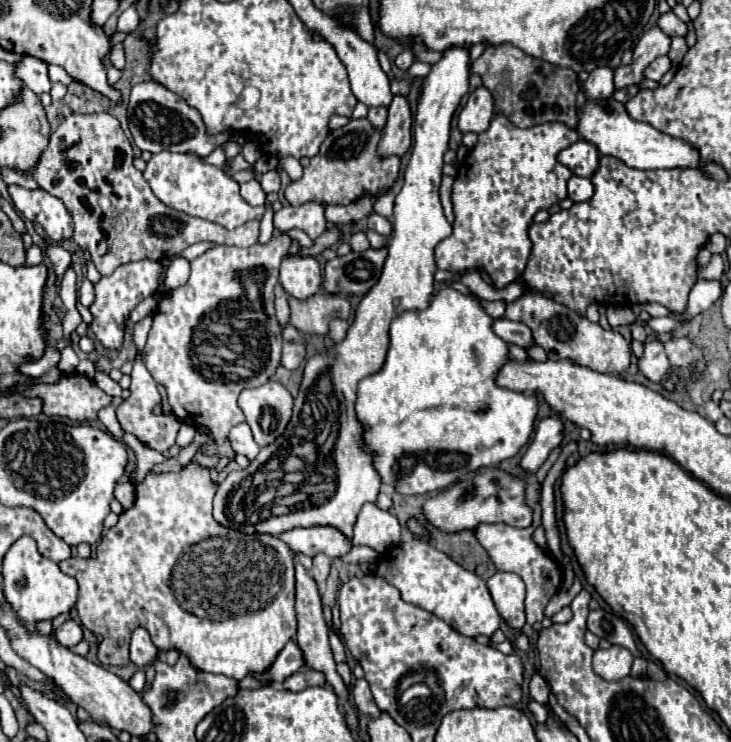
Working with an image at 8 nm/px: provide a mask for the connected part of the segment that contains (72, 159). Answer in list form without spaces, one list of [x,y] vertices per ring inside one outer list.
[[[71,114],[67,116],[61,126],[57,126],[51,132],[47,148],[41,152],[41,158],[37,160],[37,166],[33,170],[21,172],[27,178],[33,178],[43,190],[57,196],[67,210],[73,216],[75,224],[75,236],[73,240],[81,246],[81,250],[87,250],[91,256],[91,262],[103,276],[111,276],[113,270],[121,264],[135,262],[135,260],[161,260],[161,258],[175,258],[179,256],[187,246],[197,242],[215,242],[223,246],[251,246],[259,238],[259,222],[251,220],[235,230],[227,230],[219,224],[193,218],[189,214],[177,212],[169,206],[165,206],[149,188],[143,174],[133,166],[133,148],[123,134],[117,118],[111,114]]]

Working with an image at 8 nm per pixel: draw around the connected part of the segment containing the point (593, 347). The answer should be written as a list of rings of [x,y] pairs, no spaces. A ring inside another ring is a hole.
[[[525,294],[519,300],[507,304],[505,318],[513,322],[523,322],[533,332],[533,342],[539,344],[549,360],[563,360],[569,358],[577,364],[583,364],[595,372],[607,372],[619,376],[623,370],[629,368],[631,362],[631,348],[627,340],[615,330],[603,330],[599,324],[589,322],[587,318],[575,314],[563,304],[557,304],[553,298],[543,294]]]

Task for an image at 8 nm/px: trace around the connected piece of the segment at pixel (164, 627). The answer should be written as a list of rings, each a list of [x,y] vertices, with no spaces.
[[[197,464],[187,466],[181,472],[161,472],[155,474],[153,470],[149,470],[145,474],[145,478],[141,482],[135,482],[135,474],[137,470],[131,472],[129,480],[135,484],[135,502],[131,508],[123,510],[119,514],[119,522],[109,528],[103,538],[97,542],[97,550],[95,556],[91,558],[67,558],[59,564],[59,568],[73,576],[79,584],[79,598],[77,598],[77,616],[83,624],[83,628],[103,636],[99,650],[97,650],[97,658],[103,666],[127,666],[129,660],[129,644],[131,644],[131,634],[141,626],[149,632],[153,644],[161,650],[167,652],[171,650],[171,646],[189,658],[191,666],[197,670],[205,670],[209,674],[223,674],[235,680],[245,678],[251,672],[263,672],[271,666],[271,662],[275,660],[275,656],[279,654],[279,650],[285,646],[285,642],[289,642],[291,638],[295,638],[297,632],[297,612],[295,612],[295,563],[293,560],[293,552],[289,550],[289,546],[285,546],[285,542],[281,542],[279,536],[271,536],[271,534],[241,534],[239,530],[229,530],[225,526],[221,526],[213,514],[211,514],[211,506],[213,506],[213,496],[217,492],[217,484],[213,484],[209,470],[201,468]]]

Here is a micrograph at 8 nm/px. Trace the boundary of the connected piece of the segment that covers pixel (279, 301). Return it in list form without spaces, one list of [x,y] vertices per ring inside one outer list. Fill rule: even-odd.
[[[281,284],[275,286],[275,310],[277,310],[277,320],[281,326],[287,324],[289,320],[289,306],[287,306],[287,294]]]

